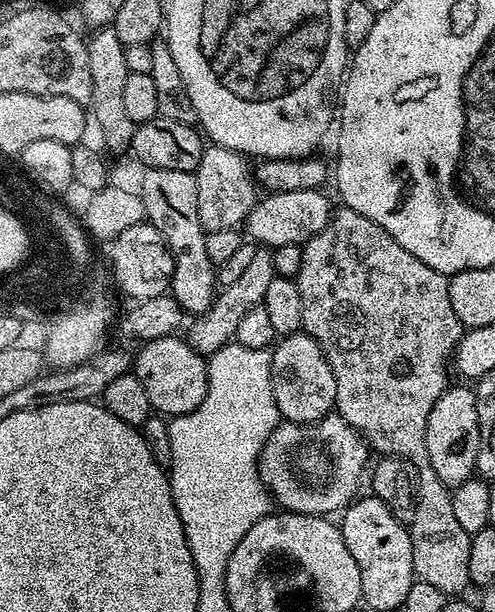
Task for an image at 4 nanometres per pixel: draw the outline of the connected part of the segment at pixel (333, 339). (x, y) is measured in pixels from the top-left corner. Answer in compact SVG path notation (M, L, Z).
M340 208L333 213L332 220L322 228L310 241L302 246L302 266L294 279L298 292L302 295L302 330L309 334L322 348L324 358L330 364L334 372L334 384L336 385L335 413L339 414L342 420L350 428L354 428L360 433L360 437L368 443L373 451L377 450L377 455L389 458L405 458L416 471L416 507L414 508L414 520L408 526L408 535L412 541L412 551L414 552L414 572L419 581L438 588L446 596L460 596L464 589L470 586L470 540L472 535L464 531L458 525L458 520L454 516L454 500L449 486L442 484L438 476L434 476L434 468L430 468L430 460L426 452L426 420L430 412L434 409L434 404L438 404L438 396L442 396L450 385L448 370L450 374L450 359L456 353L456 345L460 342L460 337L465 332L465 327L461 326L458 316L454 316L454 304L450 304L450 292L448 291L448 278L438 273L434 268L422 264L418 256L410 256L390 232L386 232L374 220L366 220L358 212L347 208Z

